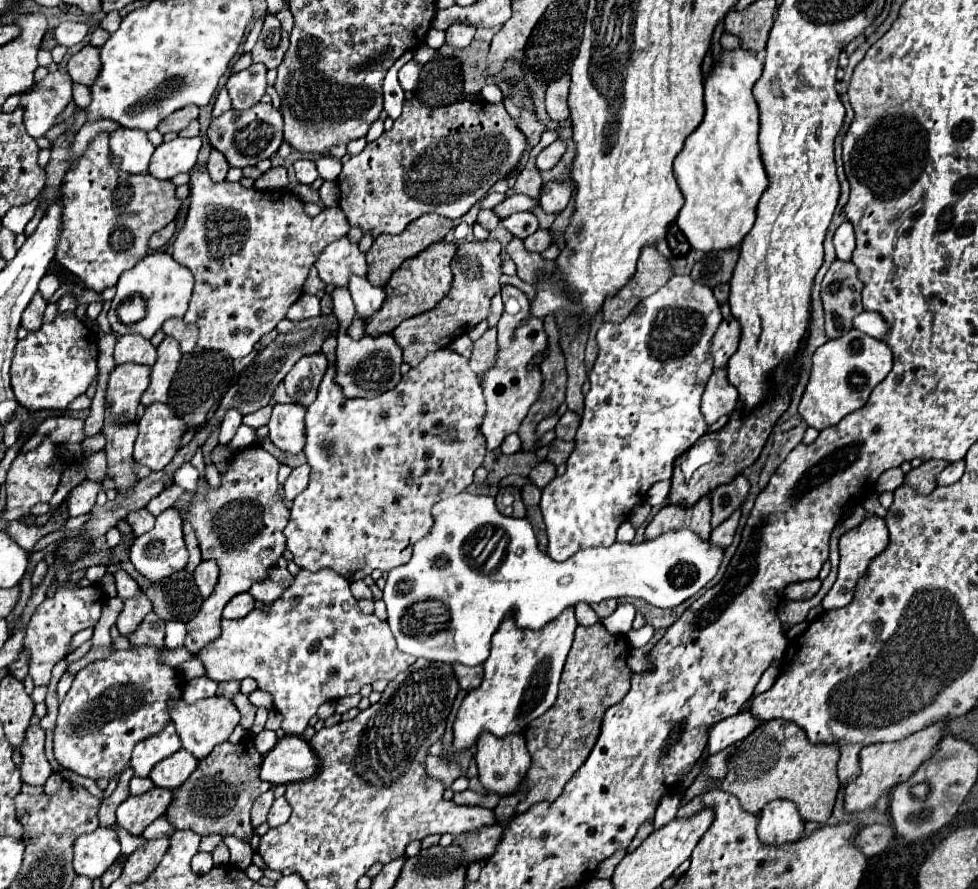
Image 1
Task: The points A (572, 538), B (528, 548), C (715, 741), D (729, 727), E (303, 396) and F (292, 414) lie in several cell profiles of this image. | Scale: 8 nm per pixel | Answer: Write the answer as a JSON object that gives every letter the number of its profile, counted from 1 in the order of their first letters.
{"A":1,"B":2,"C":3,"D":3,"E":4,"F":5}

